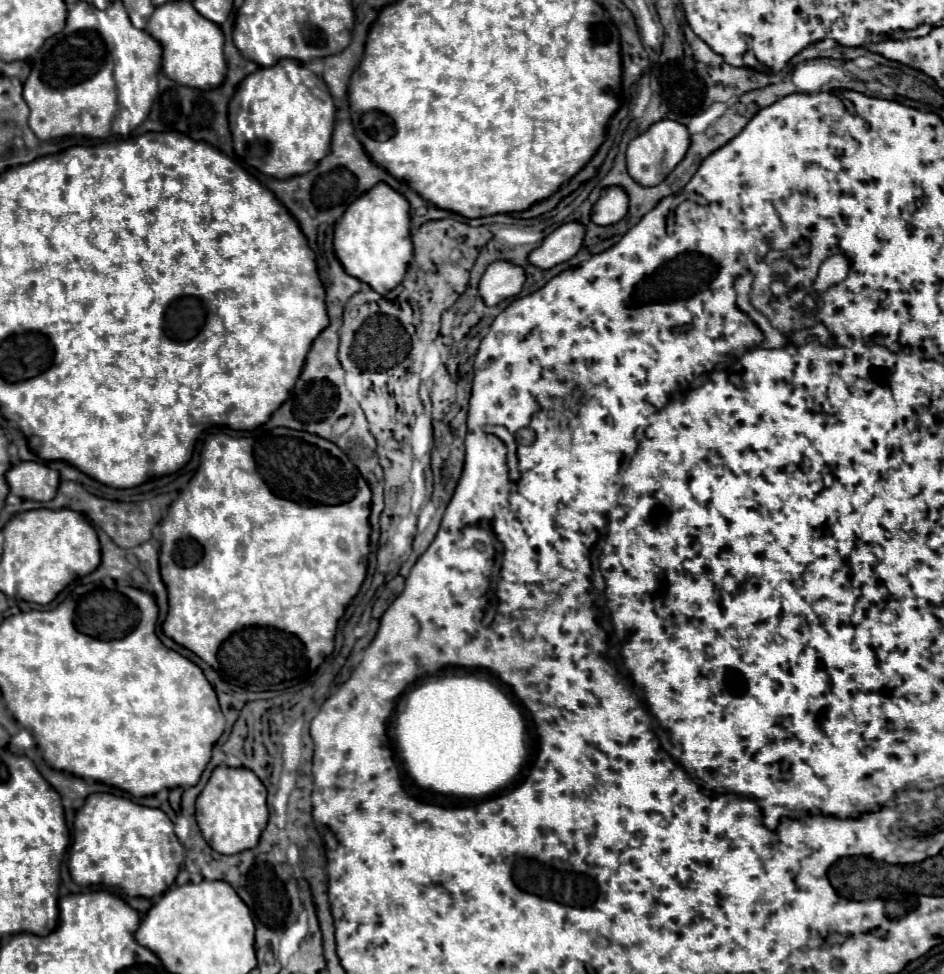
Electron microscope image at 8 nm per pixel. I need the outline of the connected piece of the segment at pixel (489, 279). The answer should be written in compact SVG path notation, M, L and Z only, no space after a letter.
M496 260L486 268L478 288L484 302L488 306L494 306L506 298L518 296L524 282L526 282L526 272L522 266L508 260Z

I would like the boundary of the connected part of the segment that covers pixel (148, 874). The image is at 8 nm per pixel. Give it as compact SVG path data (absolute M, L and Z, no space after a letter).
M90 794L76 812L68 868L80 886L120 888L130 896L152 898L166 892L184 860L170 818L158 808L146 808L114 794Z

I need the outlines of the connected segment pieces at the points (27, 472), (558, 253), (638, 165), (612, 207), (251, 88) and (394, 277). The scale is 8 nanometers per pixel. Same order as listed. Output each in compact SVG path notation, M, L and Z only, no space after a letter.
M18 462L6 474L10 492L36 502L48 502L54 498L60 476L56 470L40 462Z
M568 222L558 226L544 242L528 256L528 260L538 268L552 268L560 262L570 260L582 246L586 236L586 226L582 222Z
M658 120L644 134L640 134L628 144L628 150L626 150L628 172L638 184L656 186L676 168L676 164L684 158L688 148L690 148L690 132L684 124L676 120Z
M610 186L594 204L592 220L600 226L608 226L620 222L626 216L626 212L628 212L628 194L624 192L622 186Z
M282 59L272 68L258 68L240 82L236 94L228 104L228 122L234 140L234 152L242 160L248 160L248 166L274 178L288 178L310 172L330 152L330 138L334 130L334 102L330 106L328 86L318 74L298 61Z
M376 184L376 188L370 188L364 196L356 198L334 226L334 252L344 270L378 294L388 294L396 288L412 260L414 250L408 210L410 204L402 194L392 190L388 184Z

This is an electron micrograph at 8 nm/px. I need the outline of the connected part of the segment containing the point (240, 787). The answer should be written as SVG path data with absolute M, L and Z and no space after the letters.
M214 768L208 784L196 800L196 822L204 840L220 854L238 854L254 848L268 824L266 788L248 768Z

